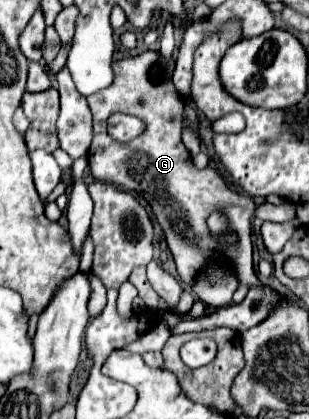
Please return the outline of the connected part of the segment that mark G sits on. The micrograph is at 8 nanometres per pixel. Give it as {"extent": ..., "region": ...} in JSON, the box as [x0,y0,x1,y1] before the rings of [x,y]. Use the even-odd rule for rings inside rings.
{"extent":[88,52,260,286],"region":[[[144,52],[140,56],[114,62],[114,84],[88,96],[88,104],[94,114],[94,140],[88,152],[88,166],[96,180],[112,182],[124,190],[136,190],[148,200],[154,216],[164,228],[168,248],[186,286],[190,286],[190,278],[194,278],[194,270],[198,270],[198,262],[202,262],[202,254],[206,254],[206,246],[210,246],[210,242],[206,242],[206,218],[214,212],[214,208],[226,210],[230,226],[234,226],[234,232],[238,234],[234,258],[238,258],[240,284],[256,286],[260,280],[252,268],[250,240],[250,222],[254,218],[256,204],[252,198],[230,190],[226,180],[214,168],[198,170],[192,164],[192,156],[180,138],[184,106],[172,82],[162,76],[158,60],[160,56],[156,52]],[[114,112],[140,116],[146,122],[146,134],[128,144],[114,142],[114,138],[106,134],[106,118]]]}

